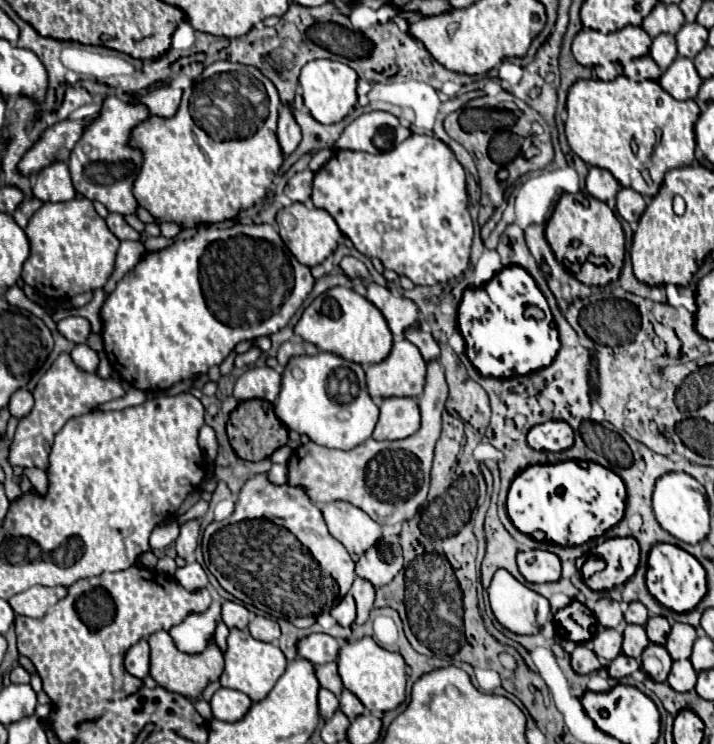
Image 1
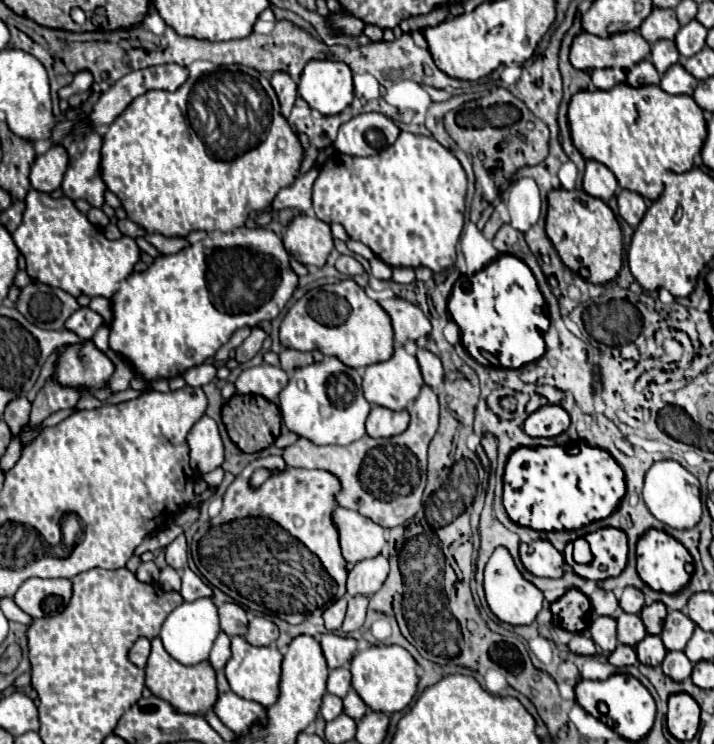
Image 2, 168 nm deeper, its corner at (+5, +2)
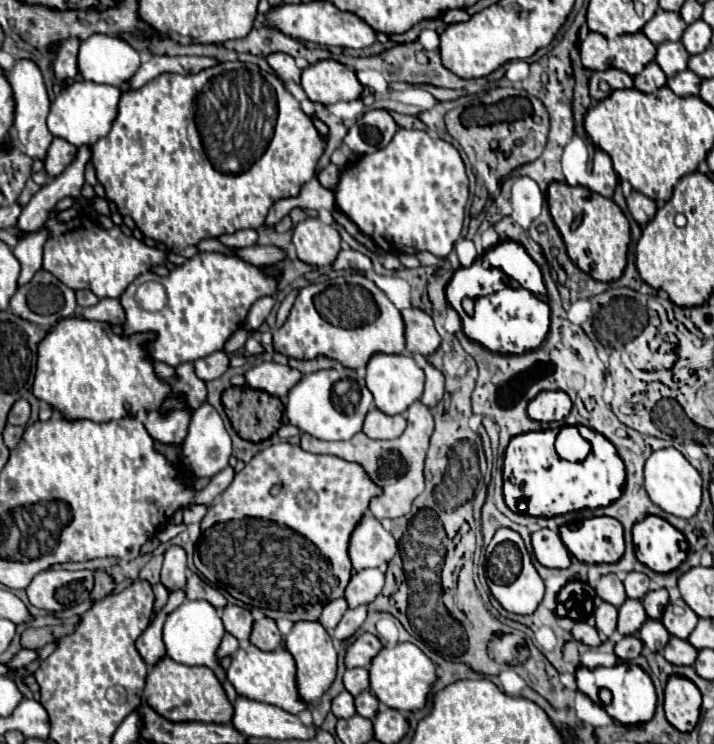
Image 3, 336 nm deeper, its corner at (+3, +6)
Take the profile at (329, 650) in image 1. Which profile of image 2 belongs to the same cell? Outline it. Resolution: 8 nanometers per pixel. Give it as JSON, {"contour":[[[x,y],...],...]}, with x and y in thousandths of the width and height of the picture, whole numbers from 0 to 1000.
{"contour":[[[454,852],[451,858],[445,858],[445,863],[451,866],[462,901],[490,892],[493,879],[499,879],[501,874],[501,863],[496,858],[479,858],[471,852]]]}

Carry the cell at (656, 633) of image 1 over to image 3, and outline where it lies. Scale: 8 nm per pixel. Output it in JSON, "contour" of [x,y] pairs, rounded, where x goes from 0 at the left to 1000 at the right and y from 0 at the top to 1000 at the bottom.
{"contour":[[[933,793],[908,796],[905,804],[899,804],[899,812],[902,812],[902,820],[905,820],[908,831],[924,833],[927,831],[927,823],[930,823],[930,817],[936,812],[936,796]]]}

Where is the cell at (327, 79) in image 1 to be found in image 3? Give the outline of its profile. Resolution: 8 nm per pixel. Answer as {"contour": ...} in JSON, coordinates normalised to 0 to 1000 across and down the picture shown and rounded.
{"contour":[[[448,81],[423,94],[423,110],[429,129],[437,137],[462,142],[476,134],[499,134],[507,126],[507,113],[499,99],[471,81]]]}

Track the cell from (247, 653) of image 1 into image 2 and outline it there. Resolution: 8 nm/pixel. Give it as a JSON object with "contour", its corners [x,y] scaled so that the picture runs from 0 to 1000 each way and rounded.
{"contour":[[[328,855],[325,858],[325,884],[319,887],[314,903],[317,903],[317,911],[328,933],[345,941],[356,941],[367,949],[381,949],[392,933],[392,903],[395,903],[392,895],[395,895],[395,879],[387,868],[359,871],[347,866],[339,855]]]}

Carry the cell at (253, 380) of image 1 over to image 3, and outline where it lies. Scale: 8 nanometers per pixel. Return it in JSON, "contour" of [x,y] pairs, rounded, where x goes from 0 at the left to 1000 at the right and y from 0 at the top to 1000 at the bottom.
{"contour":[[[373,484],[373,487],[353,492],[342,503],[342,508],[350,522],[375,527],[395,538],[395,535],[401,535],[406,519],[412,519],[412,513],[417,513],[417,508],[423,508],[423,503],[406,492],[395,492],[395,489],[387,489],[384,484]]]}

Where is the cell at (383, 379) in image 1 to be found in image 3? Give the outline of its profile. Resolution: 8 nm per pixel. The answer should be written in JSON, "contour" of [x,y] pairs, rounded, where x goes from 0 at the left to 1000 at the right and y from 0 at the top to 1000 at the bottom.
{"contour":[[[527,476],[515,487],[515,500],[513,500],[513,519],[524,532],[527,546],[538,556],[563,556],[571,551],[574,543],[588,538],[591,522],[594,522],[594,497],[583,489],[577,478],[566,476]]]}

